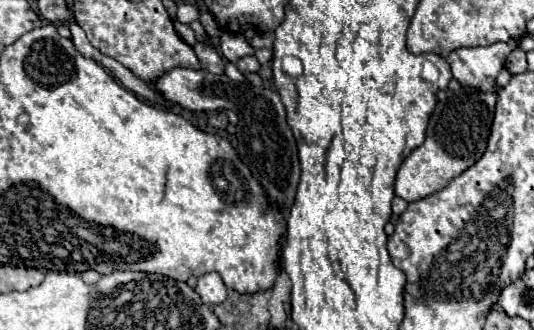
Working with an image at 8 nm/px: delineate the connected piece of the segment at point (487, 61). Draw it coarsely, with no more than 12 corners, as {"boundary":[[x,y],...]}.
{"boundary":[[514,39],[448,55],[452,77],[484,93],[498,91],[496,77]]}

